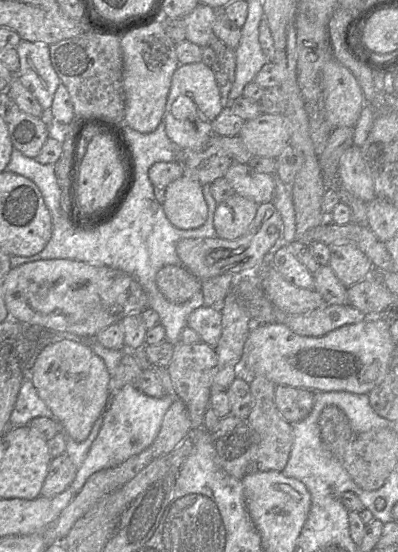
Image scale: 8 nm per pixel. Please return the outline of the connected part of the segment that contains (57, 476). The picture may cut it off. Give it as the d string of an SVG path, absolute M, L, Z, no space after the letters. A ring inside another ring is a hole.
M66 453L51 459L40 496L53 497L73 482L77 469Z

